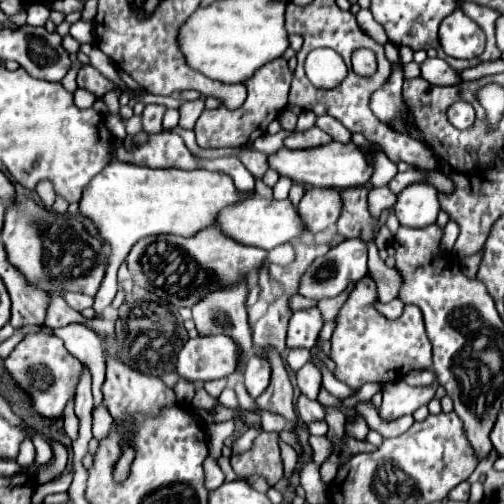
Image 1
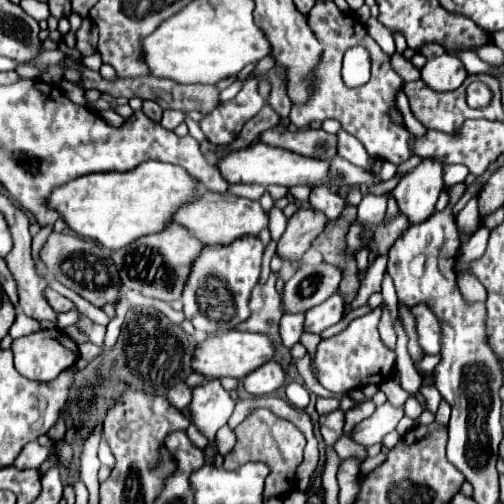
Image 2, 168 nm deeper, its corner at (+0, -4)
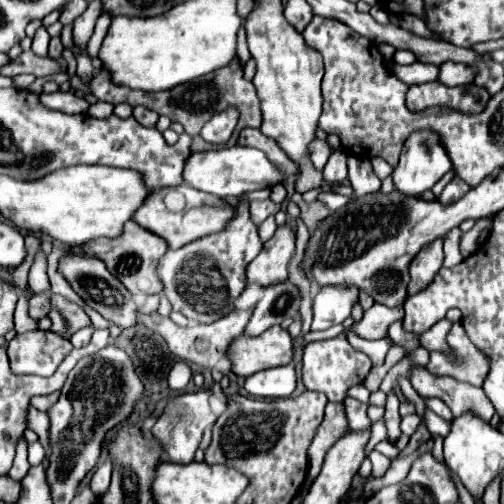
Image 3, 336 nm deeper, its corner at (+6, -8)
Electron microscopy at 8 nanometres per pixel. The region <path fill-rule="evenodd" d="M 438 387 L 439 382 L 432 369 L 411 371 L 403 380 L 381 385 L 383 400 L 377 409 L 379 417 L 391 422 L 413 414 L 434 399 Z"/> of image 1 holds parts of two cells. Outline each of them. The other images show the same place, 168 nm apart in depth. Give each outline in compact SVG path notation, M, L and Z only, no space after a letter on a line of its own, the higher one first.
M415 370L408 373L406 377L403 378L403 382L410 385L411 387L428 387L432 385L436 380L436 375L433 370Z
M403 380L381 385L383 400L377 409L379 417L383 421L391 422L413 414L434 399L438 387L439 382L436 380L428 387L411 387Z

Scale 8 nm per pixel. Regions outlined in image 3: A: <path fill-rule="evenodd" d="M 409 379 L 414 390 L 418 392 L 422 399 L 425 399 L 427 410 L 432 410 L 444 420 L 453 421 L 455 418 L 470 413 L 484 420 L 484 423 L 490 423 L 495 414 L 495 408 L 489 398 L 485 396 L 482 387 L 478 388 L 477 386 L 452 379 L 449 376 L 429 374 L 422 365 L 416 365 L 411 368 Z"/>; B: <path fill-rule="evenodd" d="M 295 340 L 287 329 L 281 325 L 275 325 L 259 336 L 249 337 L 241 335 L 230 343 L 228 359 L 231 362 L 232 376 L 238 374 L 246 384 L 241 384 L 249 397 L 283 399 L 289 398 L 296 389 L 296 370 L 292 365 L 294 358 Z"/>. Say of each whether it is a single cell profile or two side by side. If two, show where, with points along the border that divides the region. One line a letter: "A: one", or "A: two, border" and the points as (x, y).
A: two, border (425, 399), (432, 396), (440, 399), (449, 408), (453, 418)
B: two, border (291, 363), (268, 367), (247, 375), (243, 379)

